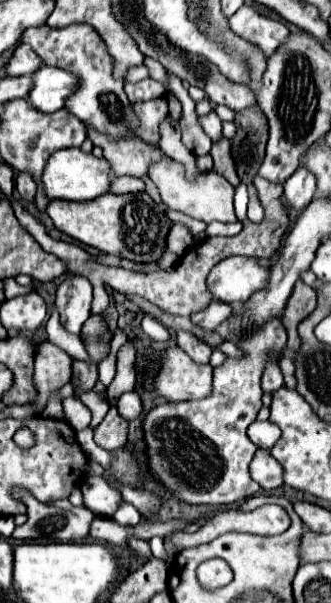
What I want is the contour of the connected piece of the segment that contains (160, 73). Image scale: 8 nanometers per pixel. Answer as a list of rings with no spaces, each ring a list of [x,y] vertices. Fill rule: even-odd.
[[[146,59],[146,67],[150,69],[150,77],[154,77],[158,83],[162,83],[166,87],[166,91],[170,91],[168,89],[168,73],[166,73],[166,69],[154,59]]]

